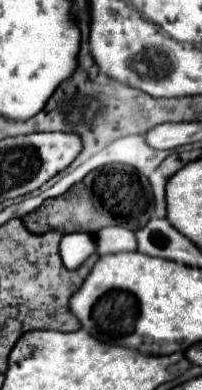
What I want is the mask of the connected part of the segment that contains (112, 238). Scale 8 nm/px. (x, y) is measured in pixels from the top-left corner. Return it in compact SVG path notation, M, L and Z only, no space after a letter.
M123 226L101 228L99 232L95 232L93 238L95 238L95 246L97 246L99 256L137 250L135 234L131 230L127 230L127 228L123 228Z

